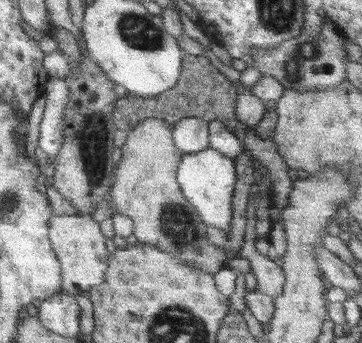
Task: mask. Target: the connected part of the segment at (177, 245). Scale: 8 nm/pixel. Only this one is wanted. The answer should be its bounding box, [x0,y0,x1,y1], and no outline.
[109,116,230,275]

